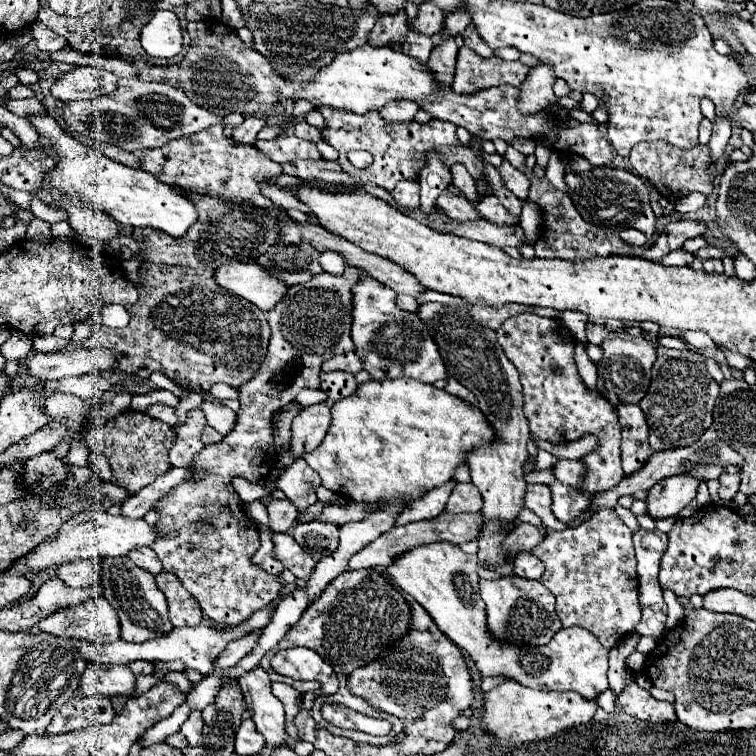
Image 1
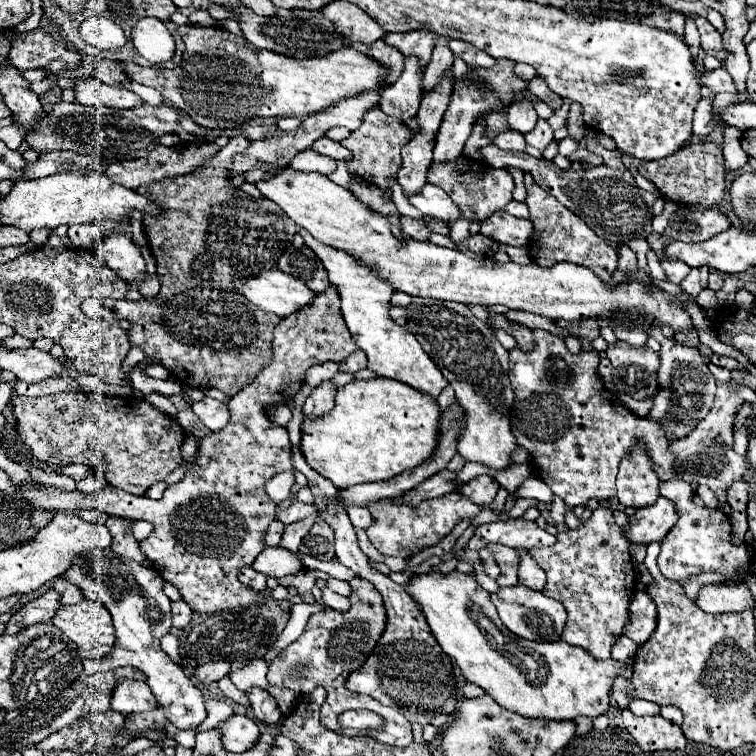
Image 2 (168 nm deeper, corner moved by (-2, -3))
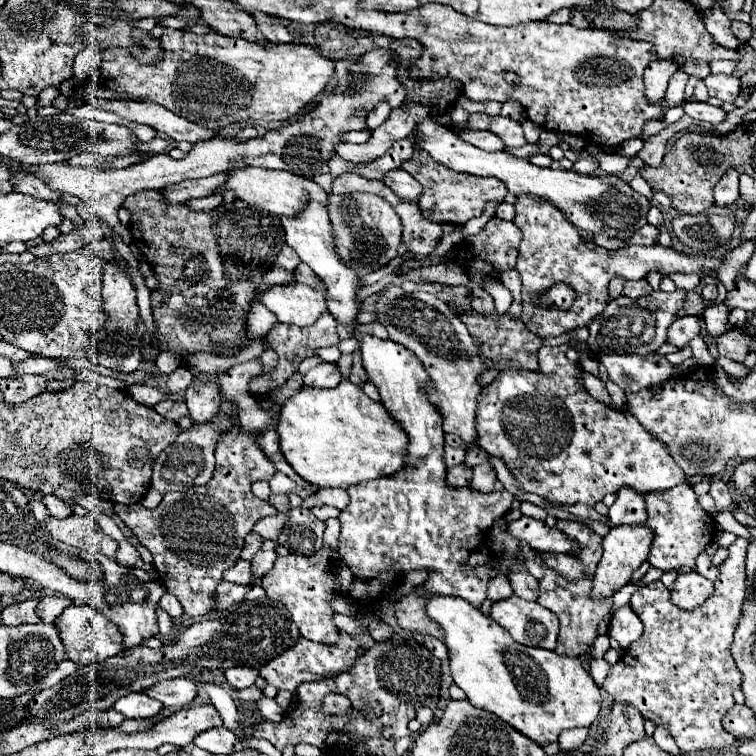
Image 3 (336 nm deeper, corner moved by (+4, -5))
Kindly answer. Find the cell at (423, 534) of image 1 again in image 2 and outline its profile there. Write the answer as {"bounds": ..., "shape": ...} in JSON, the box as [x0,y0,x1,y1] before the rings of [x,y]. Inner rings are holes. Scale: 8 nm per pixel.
{"bounds":[476,518,556,550],"shape":[[[524,518],[482,524],[476,534],[482,536],[486,542],[500,542],[504,546],[526,548],[526,550],[534,546],[540,546],[540,548],[552,546],[556,540],[556,536],[550,536],[536,522],[528,522]]]}

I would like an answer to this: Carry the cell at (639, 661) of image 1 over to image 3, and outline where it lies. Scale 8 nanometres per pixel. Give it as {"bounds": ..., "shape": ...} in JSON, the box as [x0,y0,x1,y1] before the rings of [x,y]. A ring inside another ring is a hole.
{"bounds":[426,596,600,742],"shape":[[[430,596],[426,614],[444,630],[450,672],[476,708],[494,712],[524,736],[540,742],[556,742],[562,730],[590,726],[600,712],[600,688],[582,666],[580,658],[560,656],[554,650],[526,648],[512,640],[498,622],[478,606],[456,596]],[[536,666],[544,678],[536,678]]]}

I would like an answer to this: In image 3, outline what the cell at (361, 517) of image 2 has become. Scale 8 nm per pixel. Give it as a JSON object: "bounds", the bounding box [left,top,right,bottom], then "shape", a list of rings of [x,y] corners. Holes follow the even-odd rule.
{"bounds":[302,488,348,510],"shape":[[[320,488],[316,496],[308,496],[302,500],[302,508],[314,508],[314,506],[322,506],[322,504],[328,504],[328,506],[334,506],[338,510],[344,510],[346,504],[348,504],[348,498],[346,498],[346,490],[342,488]]]}

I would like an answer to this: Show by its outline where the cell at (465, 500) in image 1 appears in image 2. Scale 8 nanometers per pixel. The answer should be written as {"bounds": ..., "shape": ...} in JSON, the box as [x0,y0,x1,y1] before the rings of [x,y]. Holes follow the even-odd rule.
{"bounds":[460,476,500,506],"shape":[[[476,476],[470,482],[466,482],[460,488],[460,492],[464,496],[468,496],[470,500],[474,500],[476,504],[480,504],[480,506],[490,506],[494,502],[494,498],[496,498],[498,488],[500,488],[500,484],[494,478],[490,478],[490,476]]]}

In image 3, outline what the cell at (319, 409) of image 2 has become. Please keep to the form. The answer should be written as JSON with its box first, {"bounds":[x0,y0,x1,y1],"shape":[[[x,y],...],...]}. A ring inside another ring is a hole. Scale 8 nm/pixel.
{"bounds":[304,362,342,388],"shape":[[[322,362],[316,368],[306,372],[304,386],[310,386],[310,388],[334,388],[334,386],[340,384],[340,380],[342,380],[342,376],[340,376],[338,368],[334,364]]]}

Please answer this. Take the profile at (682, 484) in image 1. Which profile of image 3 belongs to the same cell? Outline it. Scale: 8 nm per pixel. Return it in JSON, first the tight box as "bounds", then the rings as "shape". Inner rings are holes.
{"bounds":[592,524,654,598],"shape":[[[640,524],[640,526],[614,526],[608,532],[608,536],[604,538],[604,542],[602,542],[604,554],[602,554],[602,560],[600,560],[598,568],[596,568],[592,596],[594,598],[612,596],[626,582],[630,582],[632,572],[648,558],[650,548],[652,548],[652,538],[654,538],[654,534],[652,534],[652,528],[648,524]]]}

